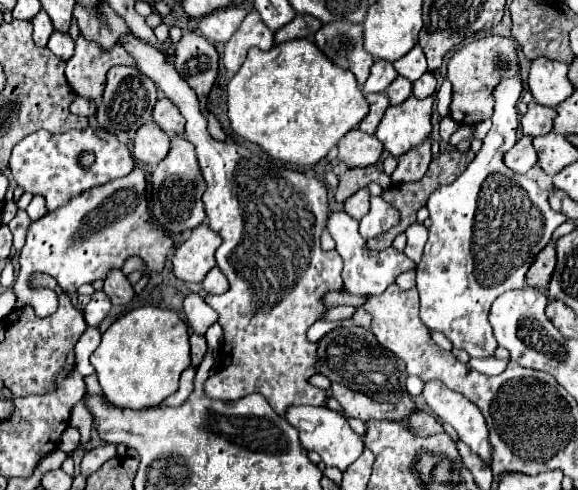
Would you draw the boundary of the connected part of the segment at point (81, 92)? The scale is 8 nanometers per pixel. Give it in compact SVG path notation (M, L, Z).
M79 37L75 43L75 55L67 61L65 77L79 97L101 99L105 75L113 65L135 65L135 61L119 45L105 51L97 43Z

